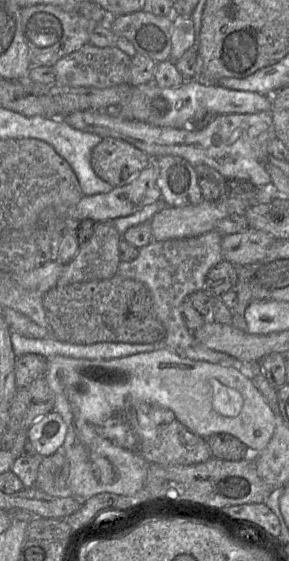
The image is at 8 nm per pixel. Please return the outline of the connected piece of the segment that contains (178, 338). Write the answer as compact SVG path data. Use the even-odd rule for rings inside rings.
M212 230L194 237L152 241L139 249L139 255L133 261L121 261L117 274L142 282L149 288L156 316L166 330L162 343L164 346L190 360L239 366L235 358L199 343L194 337L194 331L188 329L181 314L183 302L192 293L205 289L208 271L223 260L222 237L217 230Z

